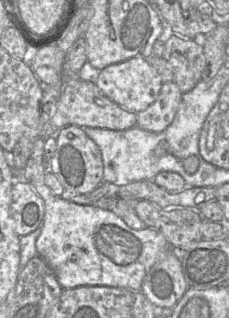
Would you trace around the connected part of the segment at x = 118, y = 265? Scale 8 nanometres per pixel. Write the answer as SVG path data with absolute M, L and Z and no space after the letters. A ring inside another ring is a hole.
M45 138L36 139L24 170L16 173L16 179L26 181L44 201L44 218L36 240L37 255L51 267L63 289L107 286L141 290L146 274L173 250L172 246L159 231L149 227L132 229L112 210L78 205L56 196L45 183L48 169L44 141Z

